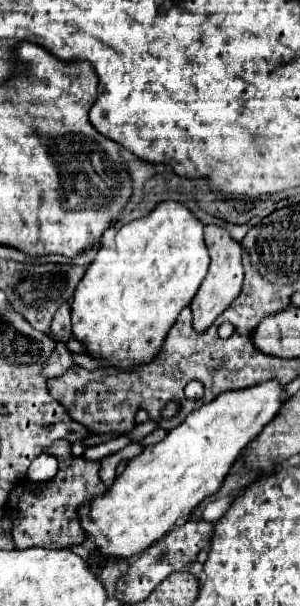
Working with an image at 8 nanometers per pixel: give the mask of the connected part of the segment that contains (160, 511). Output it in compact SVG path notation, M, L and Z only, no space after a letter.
M266 381L250 389L222 393L220 397L216 397L216 401L202 405L200 409L190 413L182 425L178 425L166 435L164 441L144 447L138 457L128 461L126 469L114 479L114 485L106 489L104 495L92 499L88 505L80 505L80 525L86 537L94 541L96 549L104 557L126 561L148 549L154 541L164 537L178 523L186 521L194 507L198 507L206 497L214 495L220 489L224 477L228 475L232 463L238 459L242 449L264 429L264 425L274 419L274 415L284 403L282 391L284 387L278 381Z

